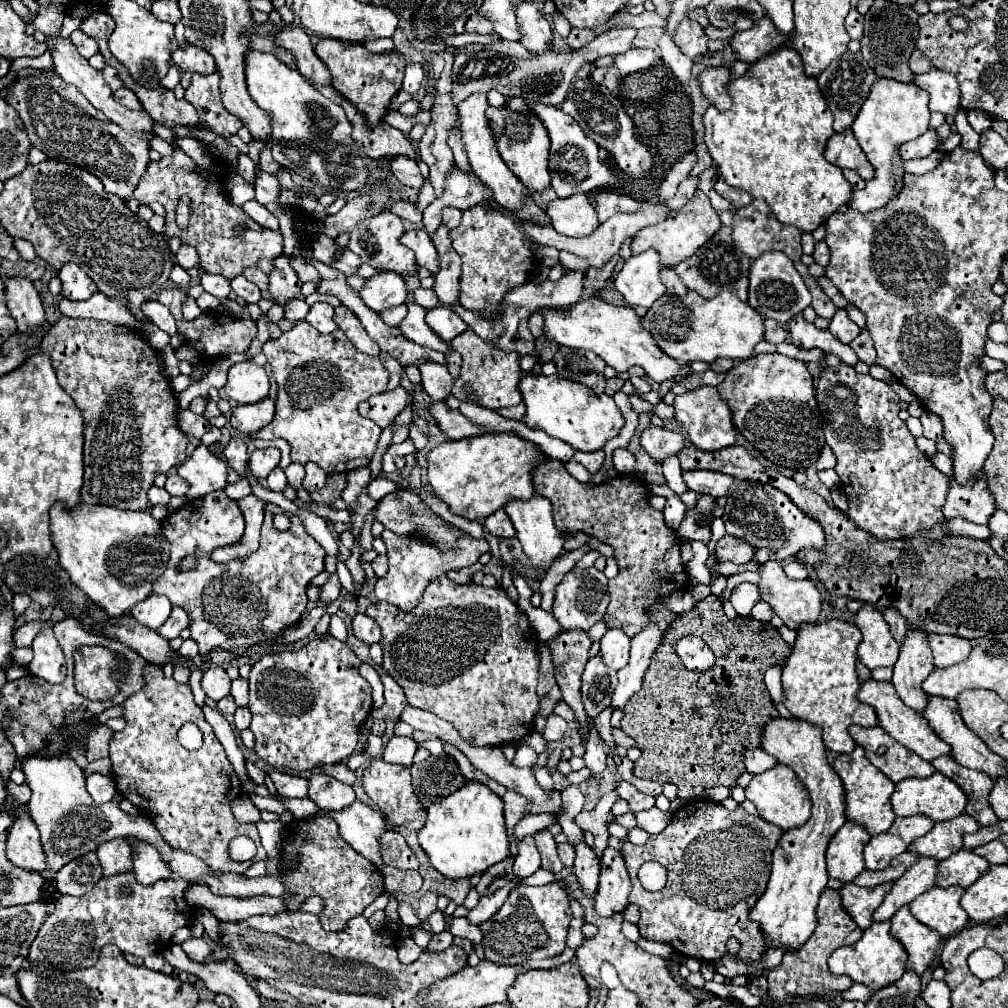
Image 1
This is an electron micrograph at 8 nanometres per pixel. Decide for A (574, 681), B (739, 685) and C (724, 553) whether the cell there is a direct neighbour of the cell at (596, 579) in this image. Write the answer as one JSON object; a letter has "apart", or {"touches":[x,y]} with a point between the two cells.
{"A":{"touches":[575,629]},"B":"apart","C":"apart"}

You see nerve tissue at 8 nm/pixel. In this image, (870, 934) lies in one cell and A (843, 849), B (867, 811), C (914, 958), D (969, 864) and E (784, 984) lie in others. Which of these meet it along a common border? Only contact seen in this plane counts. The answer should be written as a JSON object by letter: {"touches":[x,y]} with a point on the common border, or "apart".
{"A":"apart","B":"apart","C":{"touches":[900,944]},"D":"apart","E":{"touches":[837,949]}}

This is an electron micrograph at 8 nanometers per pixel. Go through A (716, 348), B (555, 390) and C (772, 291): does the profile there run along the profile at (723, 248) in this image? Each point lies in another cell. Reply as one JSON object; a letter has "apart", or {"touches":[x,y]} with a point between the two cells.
{"A":{"touches":[718,293]},"B":"apart","C":{"touches":[748,280]}}

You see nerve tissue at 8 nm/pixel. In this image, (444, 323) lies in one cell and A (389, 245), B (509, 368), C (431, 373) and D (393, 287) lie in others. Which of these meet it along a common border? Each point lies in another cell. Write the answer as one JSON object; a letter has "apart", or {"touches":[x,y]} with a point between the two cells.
{"A":"apart","B":{"touches":[458,334]},"C":"apart","D":"apart"}

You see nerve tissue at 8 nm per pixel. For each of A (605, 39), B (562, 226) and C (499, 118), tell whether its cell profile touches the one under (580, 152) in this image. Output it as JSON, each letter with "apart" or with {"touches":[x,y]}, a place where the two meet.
{"A":{"touches":[544,103]},"B":{"touches":[572,194]},"C":{"touches":[548,139]}}

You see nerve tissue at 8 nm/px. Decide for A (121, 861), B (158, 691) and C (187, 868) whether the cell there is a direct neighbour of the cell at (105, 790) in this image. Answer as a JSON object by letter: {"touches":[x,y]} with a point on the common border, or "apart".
{"A":"apart","B":{"touches":[114,783]},"C":{"touches":[92,798]}}

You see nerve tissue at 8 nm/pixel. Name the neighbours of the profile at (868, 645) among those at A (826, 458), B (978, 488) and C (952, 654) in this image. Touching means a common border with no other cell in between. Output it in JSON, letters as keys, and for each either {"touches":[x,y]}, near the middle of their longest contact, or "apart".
{"A":"apart","B":"apart","C":"apart"}

